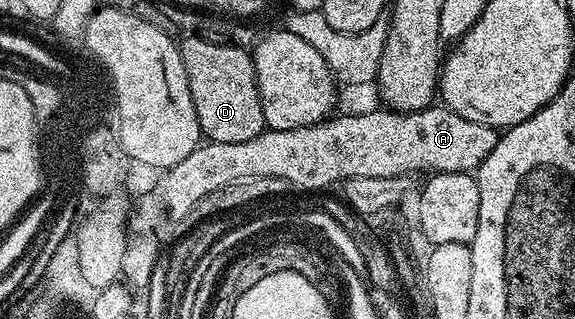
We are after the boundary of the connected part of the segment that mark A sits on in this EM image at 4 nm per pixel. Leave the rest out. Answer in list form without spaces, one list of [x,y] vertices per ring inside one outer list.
[[[432,105],[424,111],[393,111],[378,109],[367,111],[364,115],[339,115],[328,117],[322,123],[314,123],[308,127],[273,131],[264,129],[257,137],[250,141],[236,143],[200,142],[198,147],[185,157],[185,161],[177,161],[177,165],[166,168],[159,179],[159,195],[147,195],[139,203],[139,227],[147,231],[159,223],[163,215],[163,207],[171,210],[170,218],[181,218],[201,197],[213,193],[213,189],[221,189],[230,183],[246,181],[248,179],[264,179],[265,177],[281,177],[292,188],[304,187],[307,191],[319,191],[330,183],[342,184],[348,179],[356,177],[397,178],[410,176],[413,171],[427,171],[426,173],[453,173],[454,171],[474,172],[493,153],[499,135],[496,128],[489,125],[477,125],[477,121],[465,121],[465,117],[457,117],[448,107]]]

